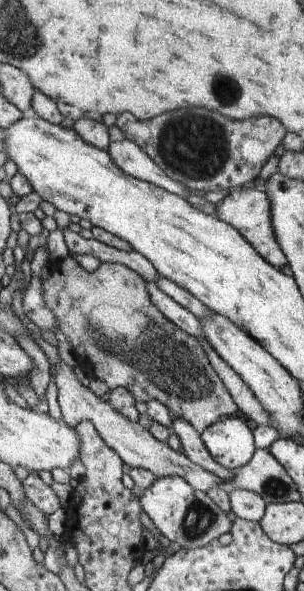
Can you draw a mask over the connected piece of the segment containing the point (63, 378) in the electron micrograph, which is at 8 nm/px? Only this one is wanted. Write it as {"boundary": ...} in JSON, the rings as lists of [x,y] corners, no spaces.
{"boundary":[[[57,360],[55,367],[51,369],[52,378],[57,385],[57,401],[65,422],[72,429],[85,421],[90,421],[95,426],[97,433],[104,438],[107,444],[116,450],[117,455],[121,457],[124,463],[129,464],[132,468],[143,468],[153,473],[156,478],[167,476],[182,477],[193,489],[207,492],[211,488],[217,487],[220,480],[213,473],[199,467],[193,463],[181,450],[173,450],[167,442],[162,442],[151,432],[139,424],[122,416],[109,401],[102,401],[93,391],[84,386],[76,377],[74,369],[66,365],[63,360]]]}

